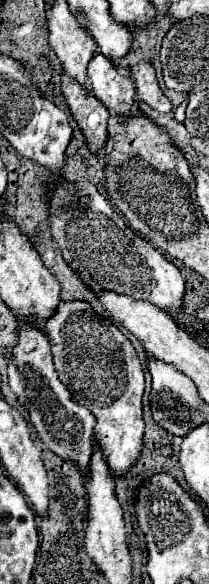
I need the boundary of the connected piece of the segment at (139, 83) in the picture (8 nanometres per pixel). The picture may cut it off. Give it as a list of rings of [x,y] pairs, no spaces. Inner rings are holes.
[[[139,62],[137,66],[131,68],[131,74],[135,78],[135,86],[137,86],[137,94],[139,98],[149,104],[153,110],[157,112],[171,112],[173,104],[171,100],[161,92],[157,76],[155,76],[155,68],[149,62]]]

